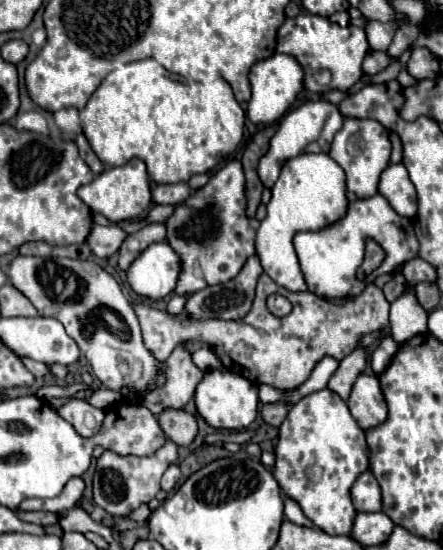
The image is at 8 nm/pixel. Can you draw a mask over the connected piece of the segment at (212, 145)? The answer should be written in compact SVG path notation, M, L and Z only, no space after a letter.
M153 58L113 68L79 112L79 118L83 134L105 166L123 166L131 158L141 158L149 168L149 178L157 184L187 182L193 174L213 170L241 146L245 128L245 112L237 104L229 82L221 76L211 76L203 82L185 82Z

